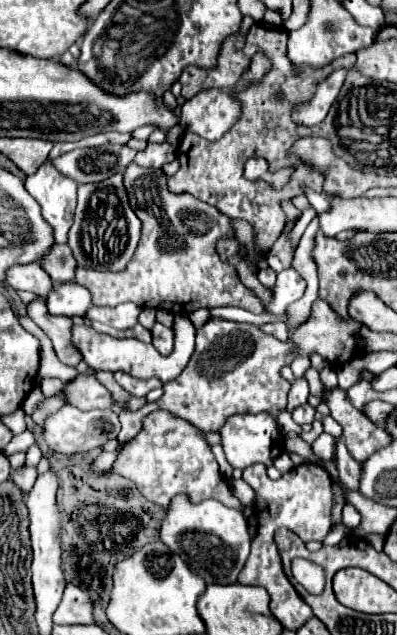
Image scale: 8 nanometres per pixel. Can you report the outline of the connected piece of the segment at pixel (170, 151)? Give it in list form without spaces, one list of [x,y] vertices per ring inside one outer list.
[[[149,142],[147,148],[139,150],[137,156],[135,156],[135,162],[139,166],[145,166],[145,168],[161,168],[163,164],[171,162],[173,158],[177,156],[177,148],[171,146],[171,144],[155,144],[155,142]]]

